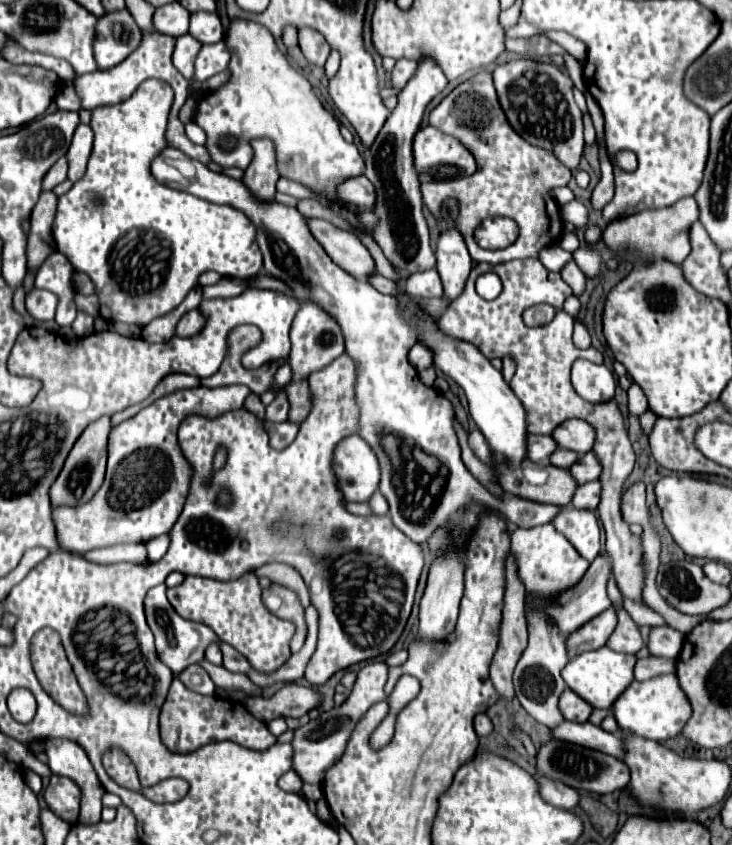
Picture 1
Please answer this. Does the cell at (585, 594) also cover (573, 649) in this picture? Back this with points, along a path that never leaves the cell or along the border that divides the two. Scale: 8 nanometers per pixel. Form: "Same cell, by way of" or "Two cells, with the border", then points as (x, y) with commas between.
Two cells, with the border (565, 637), (569, 637), (571, 633), (579, 630), (580, 626), (587, 625), (589, 621), (604, 613), (604, 610), (614, 606)

